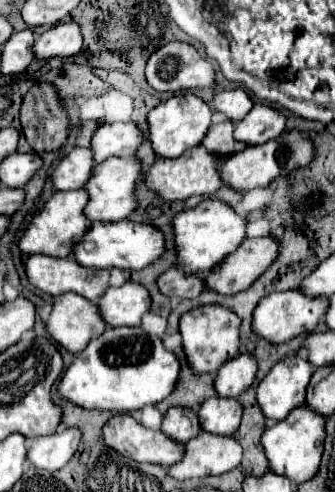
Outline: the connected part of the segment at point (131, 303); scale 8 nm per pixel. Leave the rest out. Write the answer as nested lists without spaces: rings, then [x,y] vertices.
[[[136,282],[108,288],[96,300],[96,308],[108,326],[138,326],[144,312],[150,310],[148,290]]]

